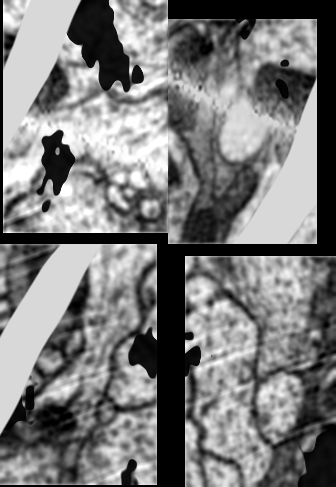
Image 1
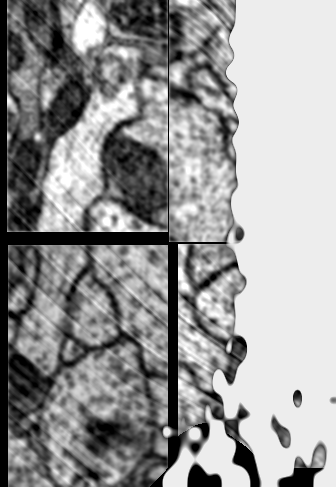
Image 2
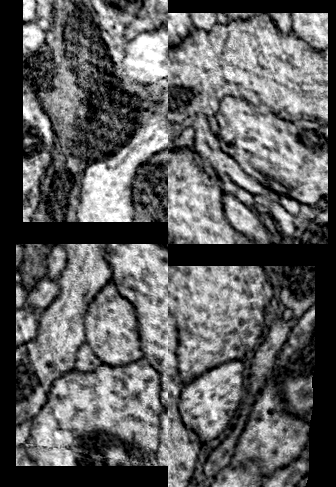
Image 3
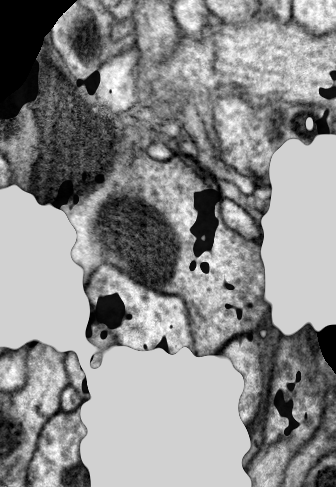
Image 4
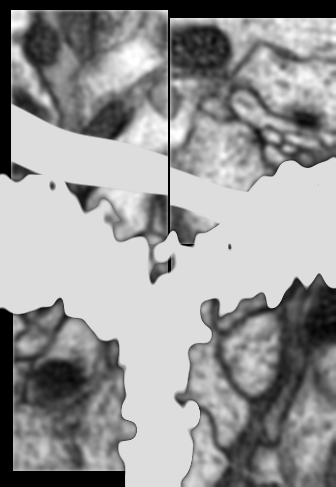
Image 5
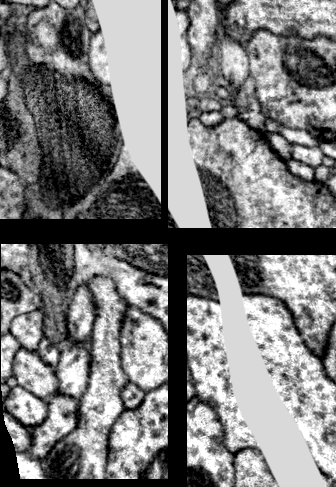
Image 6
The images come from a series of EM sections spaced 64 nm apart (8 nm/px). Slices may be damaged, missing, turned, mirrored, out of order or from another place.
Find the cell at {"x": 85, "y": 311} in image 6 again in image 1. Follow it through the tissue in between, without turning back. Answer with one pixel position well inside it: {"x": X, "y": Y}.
{"x": 52, "y": 361}

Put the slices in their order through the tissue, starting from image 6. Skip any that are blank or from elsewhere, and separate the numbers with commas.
6, 4, 3, 2, 5, 1

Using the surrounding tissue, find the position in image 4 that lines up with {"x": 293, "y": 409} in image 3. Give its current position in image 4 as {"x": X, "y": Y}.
{"x": 304, "y": 394}

